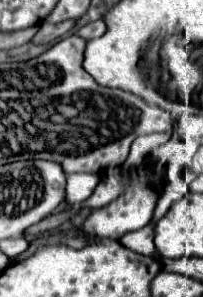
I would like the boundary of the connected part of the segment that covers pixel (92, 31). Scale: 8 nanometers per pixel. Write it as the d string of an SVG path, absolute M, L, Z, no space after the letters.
M98 20L98 22L90 22L84 28L80 28L78 30L78 36L86 38L86 40L92 40L92 38L104 36L104 32L106 32L106 22L104 20Z

